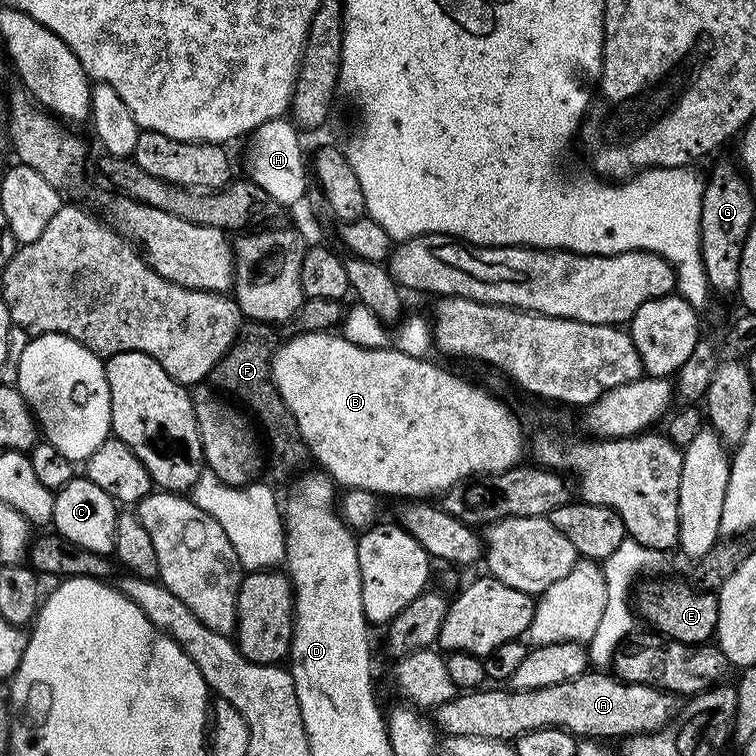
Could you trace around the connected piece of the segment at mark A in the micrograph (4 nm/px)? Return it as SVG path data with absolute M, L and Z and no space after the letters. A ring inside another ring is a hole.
M589 670L578 678L570 678L554 686L521 692L503 692L500 688L488 687L483 690L464 690L452 700L434 708L434 724L448 738L473 736L512 742L527 732L541 728L559 728L576 738L627 738L661 732L673 723L678 700L671 692L641 684L627 684L615 675L608 674L604 670Z

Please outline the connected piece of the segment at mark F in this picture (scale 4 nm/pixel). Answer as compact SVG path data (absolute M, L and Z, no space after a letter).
M245 323L228 353L218 362L218 366L214 366L210 384L213 389L221 393L229 392L224 394L231 397L233 401L241 400L236 402L251 413L255 423L259 425L262 432L264 427L264 432L268 435L266 448L267 451L268 448L272 451L273 474L291 477L301 467L299 464L303 462L304 456L306 460L306 445L300 436L298 422L294 422L294 414L290 414L286 402L282 402L282 394L278 394L276 384L272 380L272 357L276 355L276 349L282 340L282 336L276 332L279 331L270 324Z

